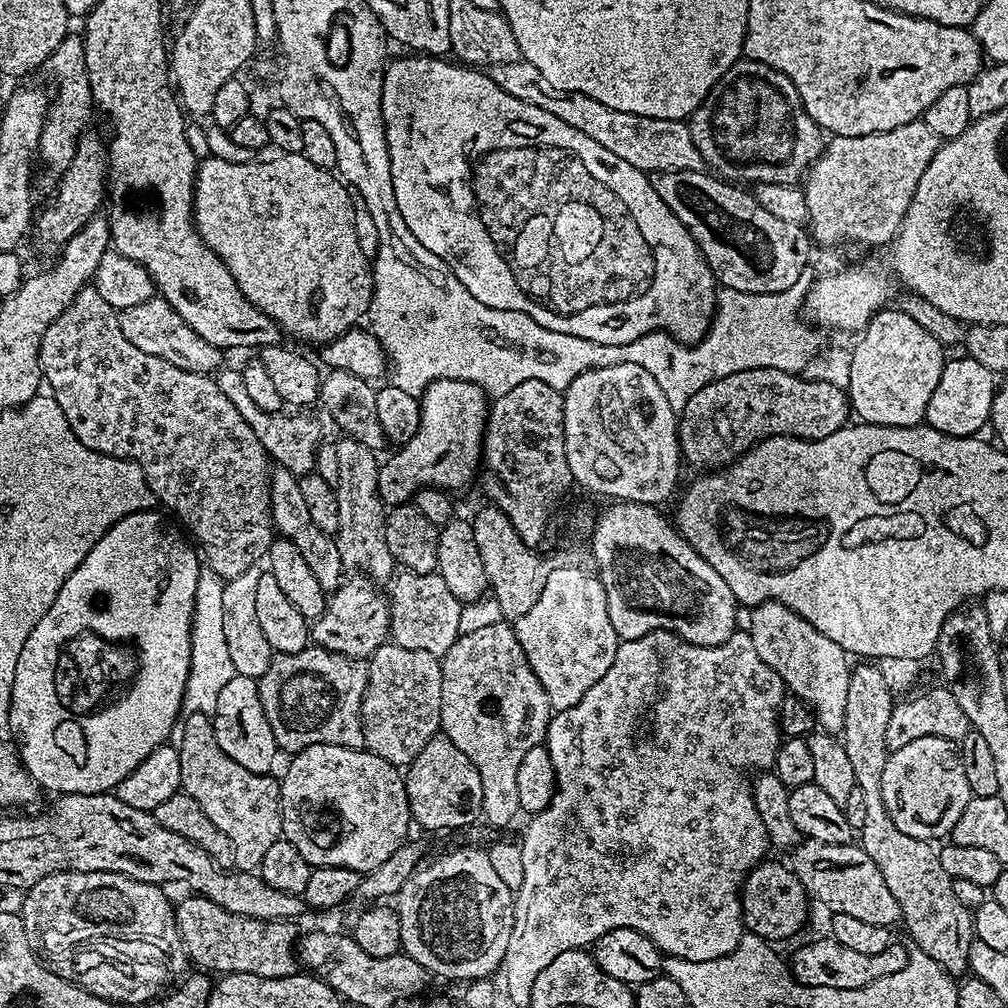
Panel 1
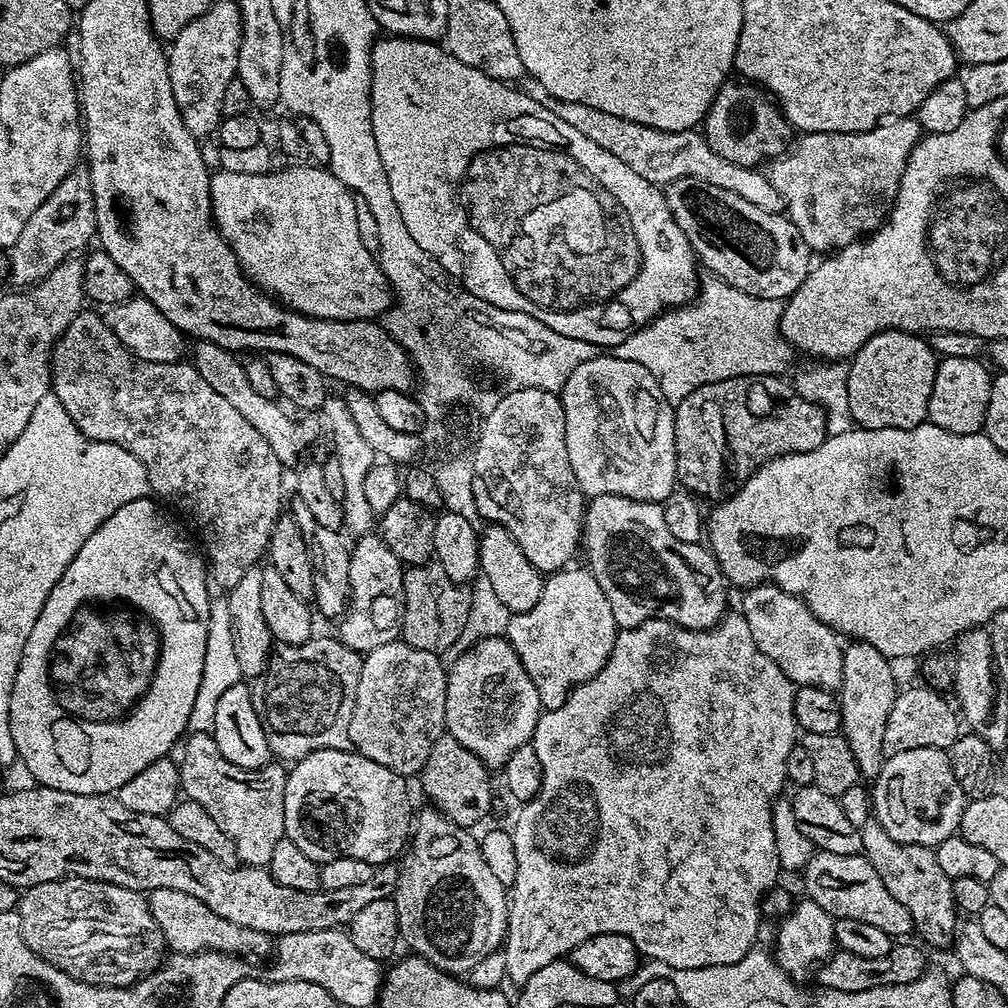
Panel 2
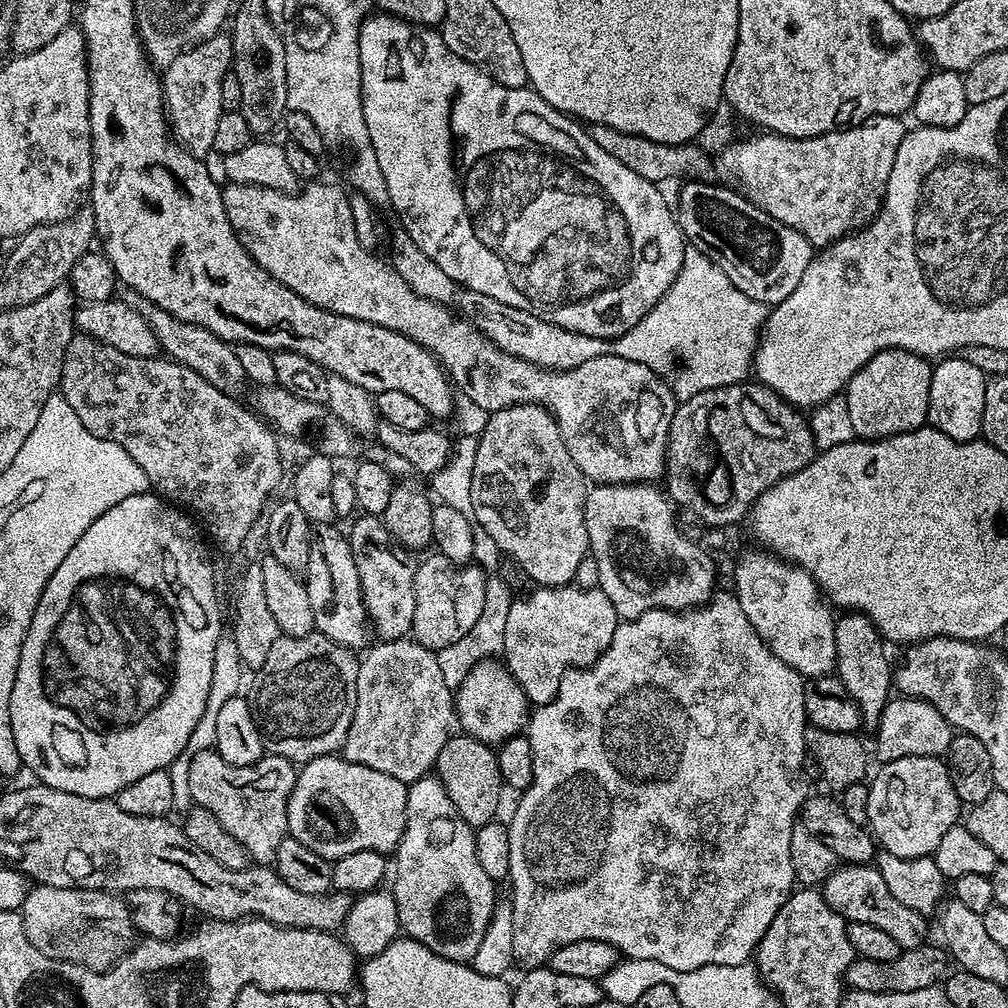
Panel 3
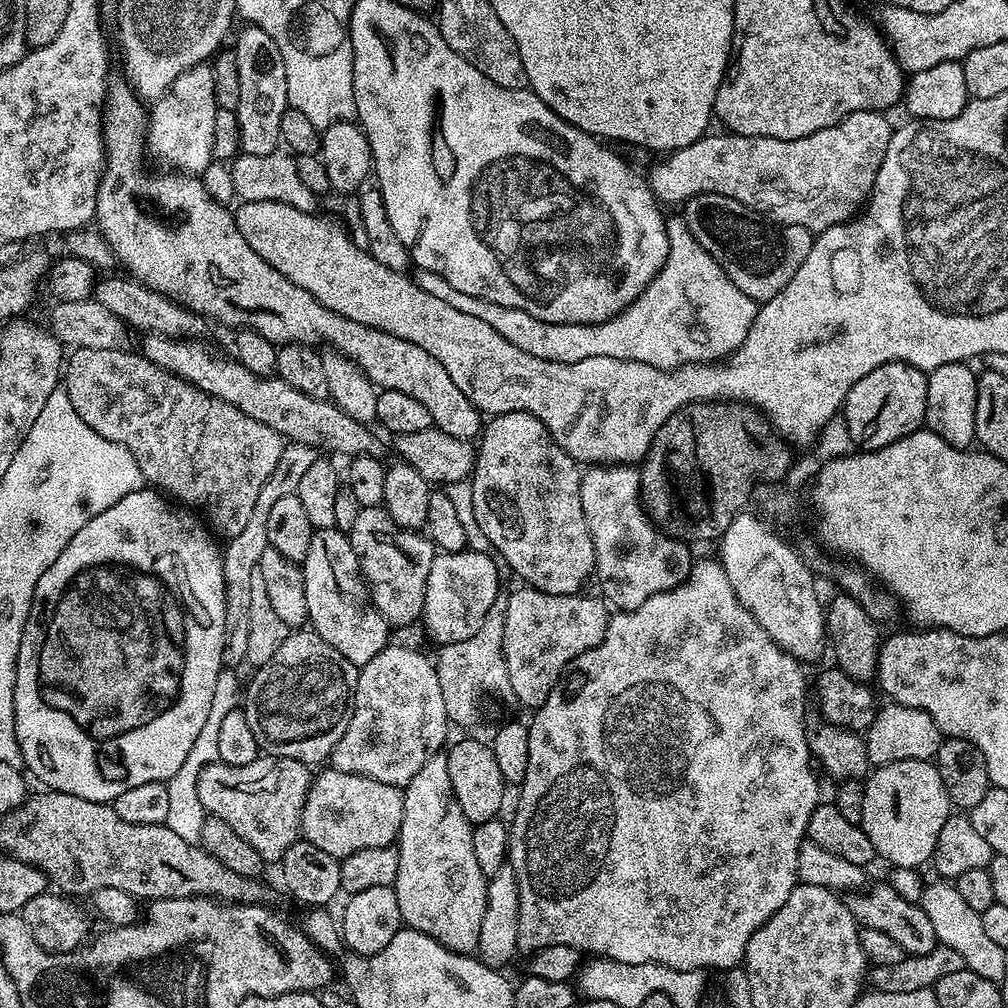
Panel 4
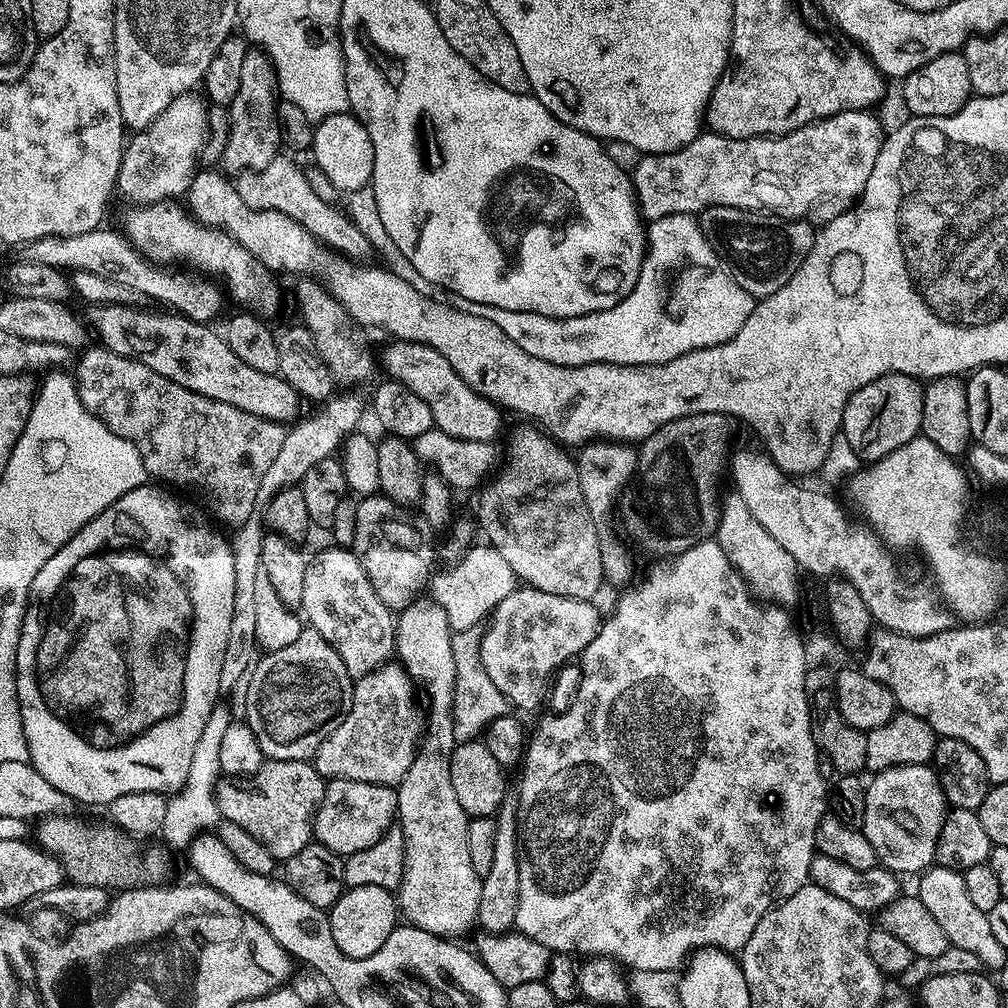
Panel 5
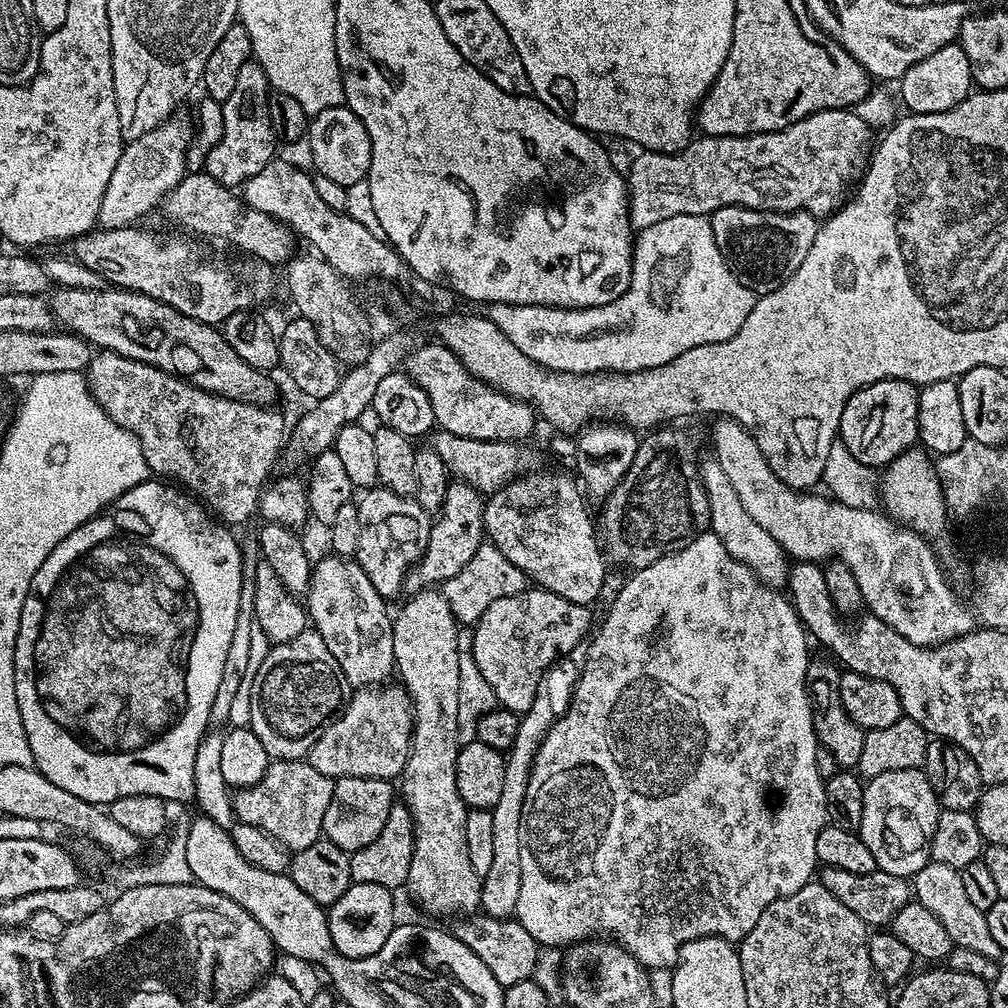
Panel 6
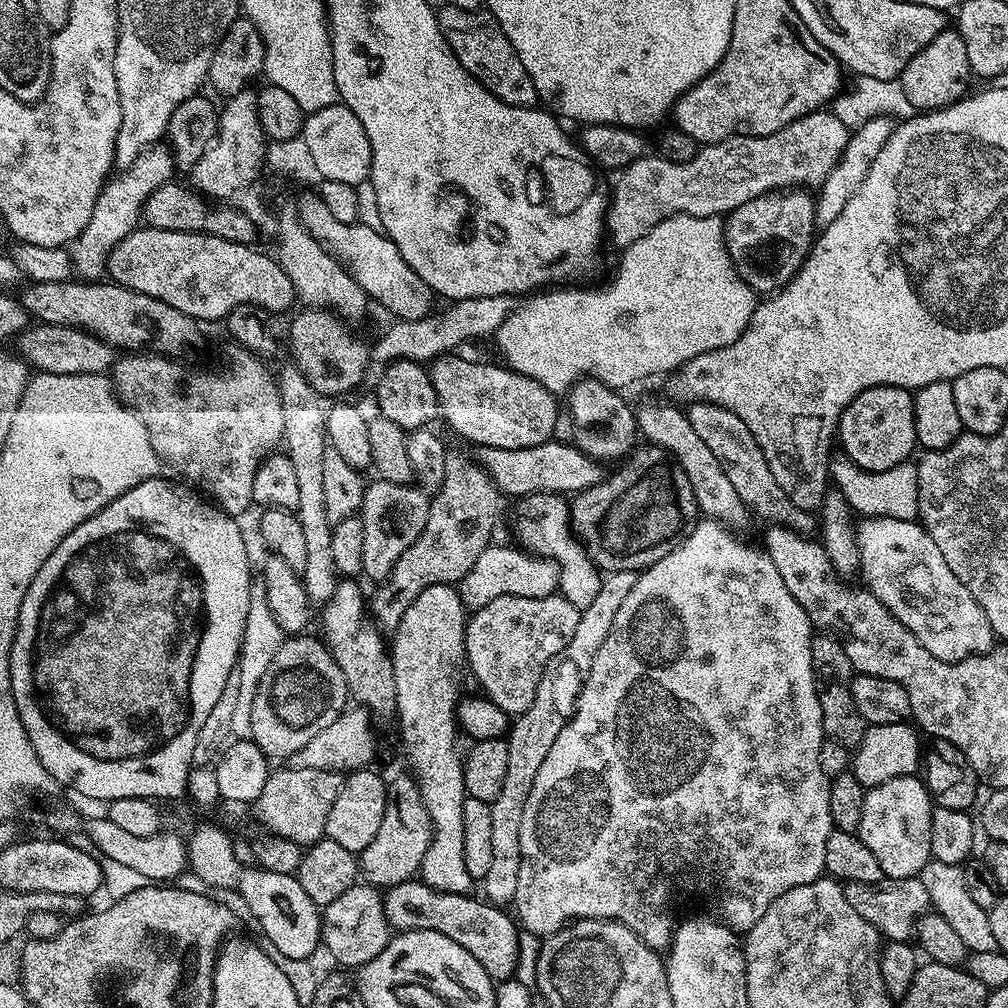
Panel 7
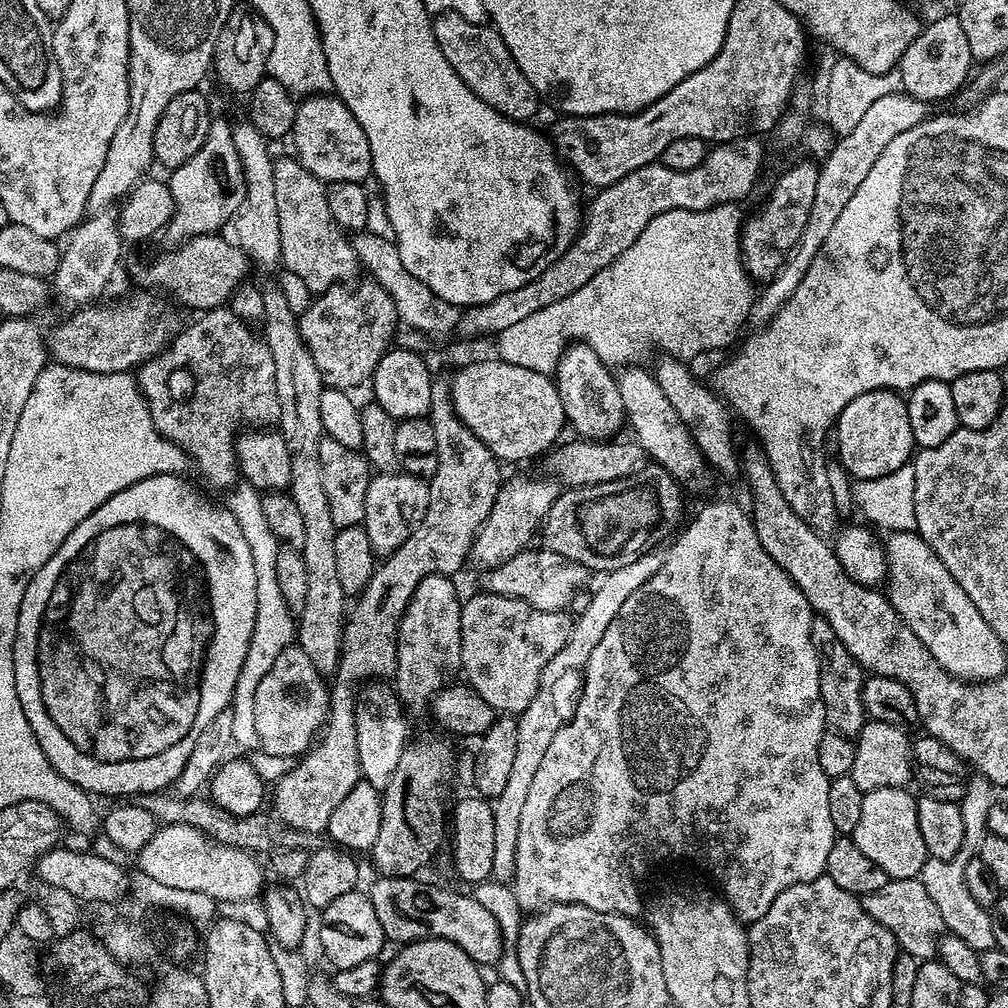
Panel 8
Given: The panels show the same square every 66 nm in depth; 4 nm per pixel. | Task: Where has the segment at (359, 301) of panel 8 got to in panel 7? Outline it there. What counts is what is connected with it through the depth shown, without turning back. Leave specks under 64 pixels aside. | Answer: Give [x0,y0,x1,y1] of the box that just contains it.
[288,307,370,398]

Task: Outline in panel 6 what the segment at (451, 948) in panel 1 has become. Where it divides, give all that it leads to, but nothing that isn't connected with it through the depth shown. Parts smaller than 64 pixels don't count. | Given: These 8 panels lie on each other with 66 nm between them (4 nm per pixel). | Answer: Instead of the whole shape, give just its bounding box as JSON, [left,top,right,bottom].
[392,590,481,918]

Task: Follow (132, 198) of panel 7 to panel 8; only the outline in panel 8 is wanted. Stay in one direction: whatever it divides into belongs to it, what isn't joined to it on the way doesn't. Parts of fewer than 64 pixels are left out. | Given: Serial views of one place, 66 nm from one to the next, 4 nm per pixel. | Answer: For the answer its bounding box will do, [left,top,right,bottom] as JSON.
[50,210,122,310]

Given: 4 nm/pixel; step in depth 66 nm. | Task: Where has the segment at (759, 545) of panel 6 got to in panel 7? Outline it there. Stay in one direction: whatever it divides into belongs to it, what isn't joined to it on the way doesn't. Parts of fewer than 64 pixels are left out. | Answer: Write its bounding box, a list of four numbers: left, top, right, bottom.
[635,402,750,530]

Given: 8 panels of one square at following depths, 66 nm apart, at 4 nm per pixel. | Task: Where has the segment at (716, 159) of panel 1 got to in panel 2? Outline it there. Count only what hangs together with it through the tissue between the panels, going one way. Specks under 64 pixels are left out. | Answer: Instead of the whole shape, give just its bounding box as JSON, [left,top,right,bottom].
[702,82,794,168]

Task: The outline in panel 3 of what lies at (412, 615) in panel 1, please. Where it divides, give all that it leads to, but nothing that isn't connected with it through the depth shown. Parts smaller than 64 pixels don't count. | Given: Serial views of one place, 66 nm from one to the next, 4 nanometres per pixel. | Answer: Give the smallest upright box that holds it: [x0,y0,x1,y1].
[411,553,487,652]

